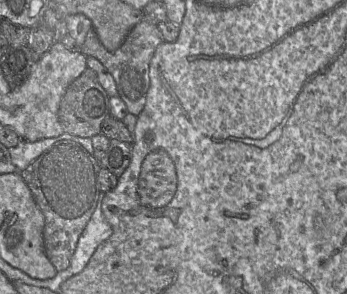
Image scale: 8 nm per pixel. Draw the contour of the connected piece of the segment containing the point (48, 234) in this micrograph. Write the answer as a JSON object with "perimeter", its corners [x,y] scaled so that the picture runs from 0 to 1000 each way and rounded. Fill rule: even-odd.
{"perimeter":[[[176,476],[55,585],[127,735],[127,857],[164,925],[199,908],[228,803],[277,707],[288,571],[285,548],[236,493]]]}

